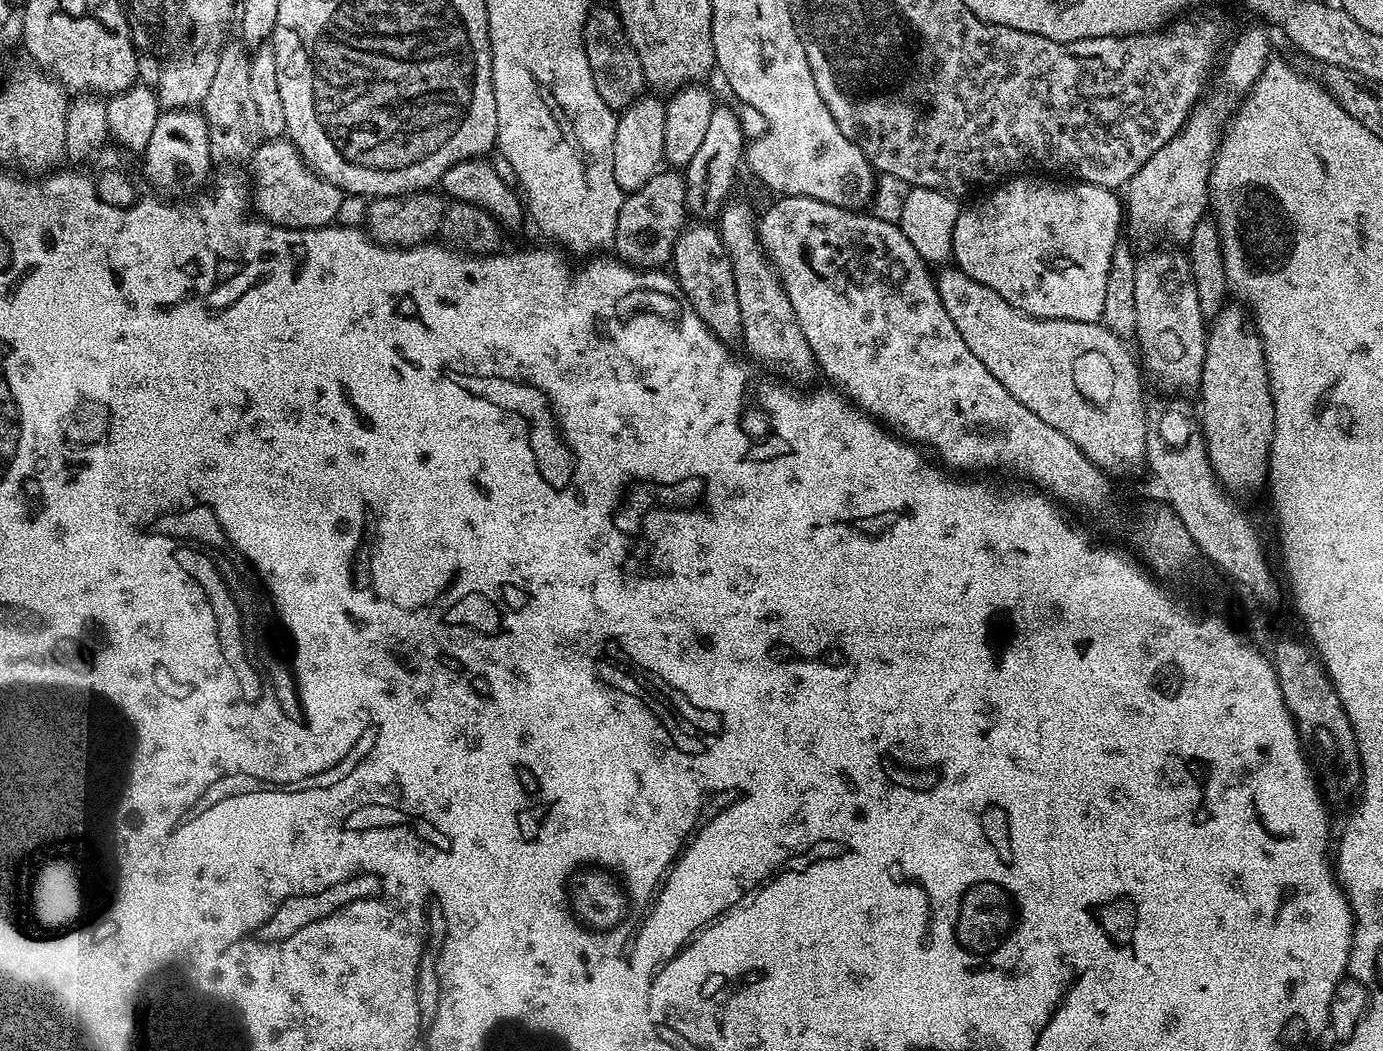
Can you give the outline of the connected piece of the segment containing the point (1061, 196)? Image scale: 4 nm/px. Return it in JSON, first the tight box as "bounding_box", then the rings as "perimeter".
{"bounding_box":[951,174,1122,322],"perimeter":[[[1017,174],[993,187],[981,200],[972,205],[961,207],[958,222],[954,222],[952,235],[951,259],[955,267],[962,269],[970,278],[982,282],[982,286],[990,286],[994,294],[1006,298],[1010,306],[1027,316],[1042,318],[1043,320],[1073,320],[1074,322],[1097,322],[1102,317],[1102,305],[1106,302],[1106,278],[1110,274],[1110,262],[1117,244],[1121,243],[1120,224],[1122,228],[1122,200],[1111,188],[1082,184],[1079,182],[1057,182],[1052,178],[1045,178],[1040,174]]]}

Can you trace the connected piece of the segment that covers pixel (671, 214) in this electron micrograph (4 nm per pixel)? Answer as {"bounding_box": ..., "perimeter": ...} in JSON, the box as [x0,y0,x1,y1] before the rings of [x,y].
{"bounding_box":[615,170,687,270],"perimeter":[[[661,170],[646,182],[646,186],[627,193],[618,214],[615,255],[637,270],[663,269],[671,261],[674,242],[680,237],[685,223],[687,189],[679,171]]]}

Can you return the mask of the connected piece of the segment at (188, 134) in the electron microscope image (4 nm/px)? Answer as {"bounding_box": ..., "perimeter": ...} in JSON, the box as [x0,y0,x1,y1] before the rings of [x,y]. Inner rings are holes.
{"bounding_box":[142,108,214,193],"perimeter":[[[169,108],[161,111],[154,126],[154,134],[150,134],[150,142],[143,150],[142,159],[149,182],[154,187],[161,188],[156,190],[161,193],[195,193],[209,179],[208,171],[214,168],[203,111],[196,108]]]}

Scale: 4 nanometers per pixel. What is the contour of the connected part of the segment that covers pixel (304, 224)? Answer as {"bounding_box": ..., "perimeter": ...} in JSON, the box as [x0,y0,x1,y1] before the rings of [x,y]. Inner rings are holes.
{"bounding_box":[250,138,345,228],"perimeter":[[[268,138],[254,150],[250,161],[250,200],[261,220],[283,228],[326,228],[336,224],[345,193],[309,168],[287,138]]]}

